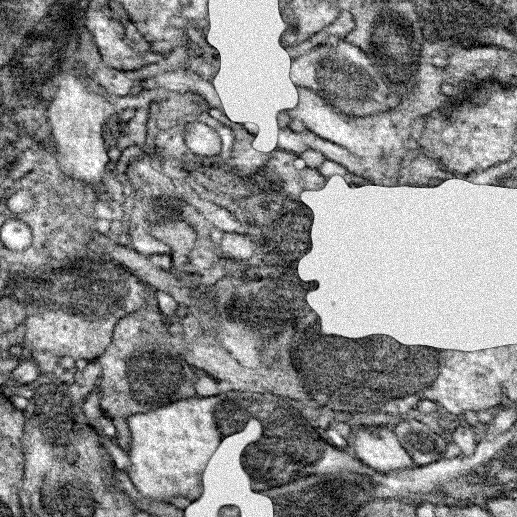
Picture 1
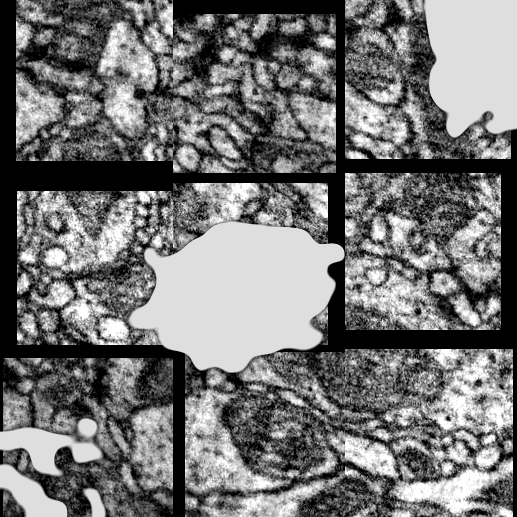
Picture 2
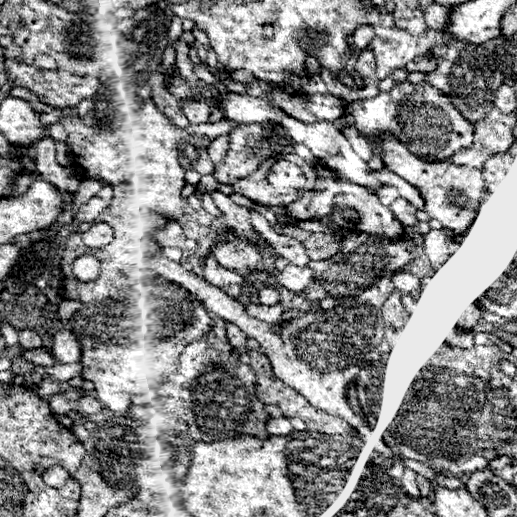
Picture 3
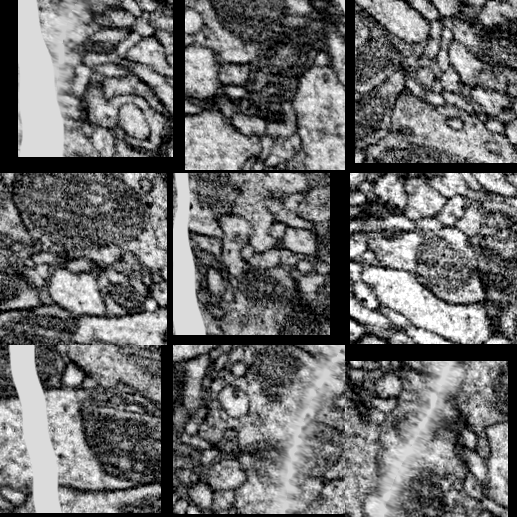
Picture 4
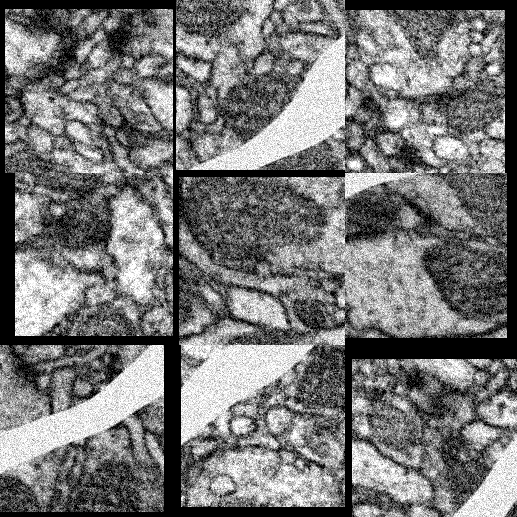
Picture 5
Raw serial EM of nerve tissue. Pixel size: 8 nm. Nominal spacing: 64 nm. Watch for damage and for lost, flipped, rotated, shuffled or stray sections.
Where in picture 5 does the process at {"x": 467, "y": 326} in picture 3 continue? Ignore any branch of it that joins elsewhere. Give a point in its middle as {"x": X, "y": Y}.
{"x": 278, "y": 418}

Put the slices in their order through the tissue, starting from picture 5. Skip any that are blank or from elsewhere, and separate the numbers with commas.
5, 2, 4, 1, 3

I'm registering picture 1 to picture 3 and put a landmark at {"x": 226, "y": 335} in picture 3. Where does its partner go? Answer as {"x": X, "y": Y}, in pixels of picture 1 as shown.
{"x": 158, "y": 306}

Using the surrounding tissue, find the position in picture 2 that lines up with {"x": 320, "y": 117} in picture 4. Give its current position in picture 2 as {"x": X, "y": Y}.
{"x": 123, "y": 80}

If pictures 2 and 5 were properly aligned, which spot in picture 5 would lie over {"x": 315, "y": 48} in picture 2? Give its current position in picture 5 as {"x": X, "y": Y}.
{"x": 167, "y": 37}

